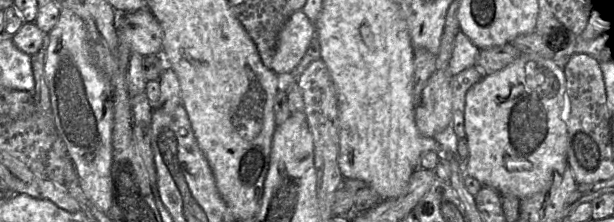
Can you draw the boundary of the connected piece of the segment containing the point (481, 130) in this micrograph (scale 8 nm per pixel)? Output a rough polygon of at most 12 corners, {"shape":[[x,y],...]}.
{"shape":[[523,53],[466,94],[466,173],[521,200],[568,165],[563,67]]}

